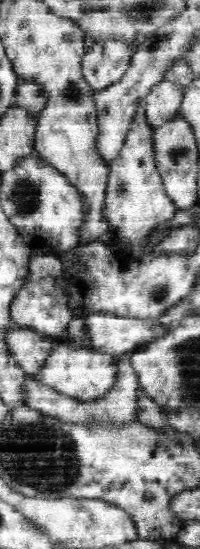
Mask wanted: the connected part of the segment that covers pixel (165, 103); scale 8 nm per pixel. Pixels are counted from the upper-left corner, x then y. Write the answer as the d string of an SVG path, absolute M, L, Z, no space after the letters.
M161 78L153 84L145 97L148 121L157 127L175 118L177 110L181 108L183 97L183 87Z

